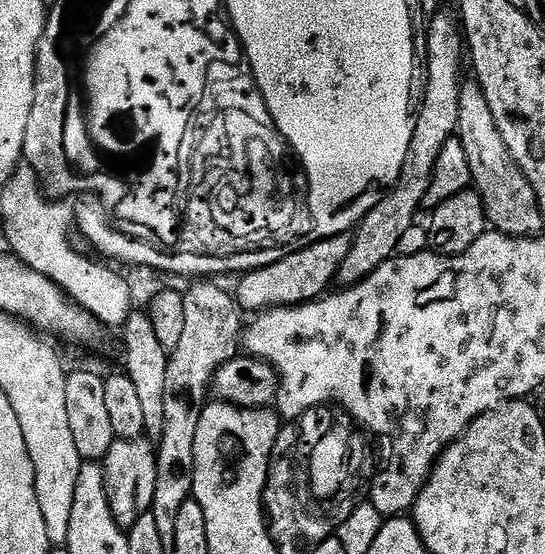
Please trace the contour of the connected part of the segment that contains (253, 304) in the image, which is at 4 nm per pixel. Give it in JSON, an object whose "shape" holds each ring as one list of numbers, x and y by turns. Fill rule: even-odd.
{"shape":[[332,233,328,239,320,239,292,255,284,255,271,265,265,265,259,269,252,269,249,273,243,273,237,278,238,289,236,288,236,300,247,314,257,315,267,309,284,309,291,305,304,305,308,301,319,300,338,280,340,267,344,267,344,259,352,251,354,233]]}

